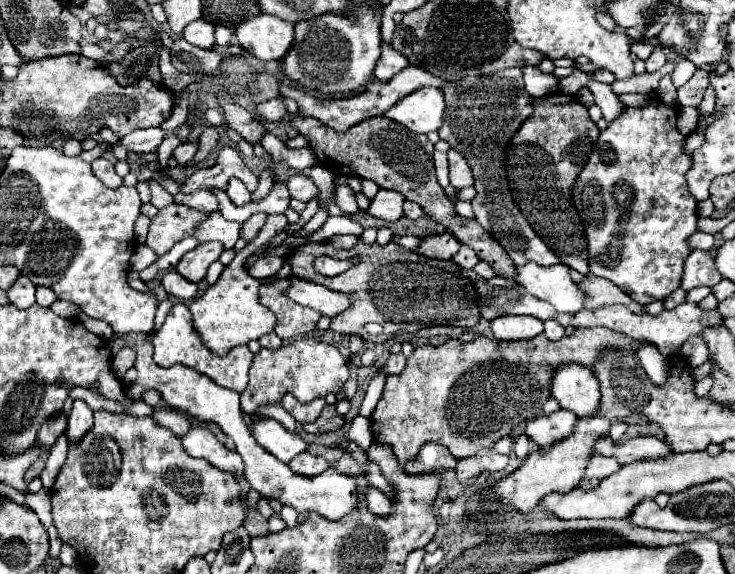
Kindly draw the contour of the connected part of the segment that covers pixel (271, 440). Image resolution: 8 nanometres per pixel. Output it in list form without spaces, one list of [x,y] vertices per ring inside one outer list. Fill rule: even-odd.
[[[261,419],[251,425],[251,431],[255,439],[283,463],[289,463],[297,453],[307,449],[307,443],[299,435],[289,433],[275,419]]]

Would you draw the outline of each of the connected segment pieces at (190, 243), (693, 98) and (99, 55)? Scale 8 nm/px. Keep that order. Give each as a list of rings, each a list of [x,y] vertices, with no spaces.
[[[187,237],[187,239],[179,241],[175,247],[171,247],[171,251],[167,251],[167,253],[161,255],[161,257],[157,257],[157,261],[155,261],[151,267],[143,269],[143,271],[139,273],[141,279],[143,279],[143,281],[149,281],[149,279],[157,277],[157,275],[163,273],[163,271],[173,271],[175,265],[177,265],[177,261],[179,261],[187,251],[191,251],[191,249],[194,249],[196,246],[197,239],[195,239],[195,237]]]
[[[693,73],[693,77],[683,87],[679,87],[677,97],[681,105],[697,107],[703,101],[705,89],[707,89],[707,73]]]
[[[86,44],[81,46],[81,55],[94,59],[101,64],[105,64],[107,51],[101,49],[94,44]]]

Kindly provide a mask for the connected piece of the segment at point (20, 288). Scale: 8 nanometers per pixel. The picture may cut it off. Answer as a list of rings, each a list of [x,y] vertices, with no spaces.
[[[21,275],[13,287],[7,291],[9,299],[13,305],[17,305],[19,309],[27,309],[35,303],[35,285],[29,281],[29,277]]]

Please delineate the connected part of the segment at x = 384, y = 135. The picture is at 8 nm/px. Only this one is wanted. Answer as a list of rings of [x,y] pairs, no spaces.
[[[291,117],[291,125],[309,139],[311,149],[315,151],[319,163],[333,171],[335,175],[357,175],[361,179],[373,179],[381,189],[399,191],[405,199],[411,199],[423,207],[423,211],[433,217],[437,223],[445,225],[461,243],[469,245],[479,259],[487,261],[495,275],[515,279],[515,263],[505,253],[505,249],[475,221],[463,219],[453,213],[453,205],[447,199],[443,187],[437,183],[435,167],[433,167],[433,145],[427,135],[415,135],[407,131],[403,125],[387,119],[387,117],[371,117],[365,119],[345,133],[335,133],[329,127],[323,127],[317,119],[311,117]]]

